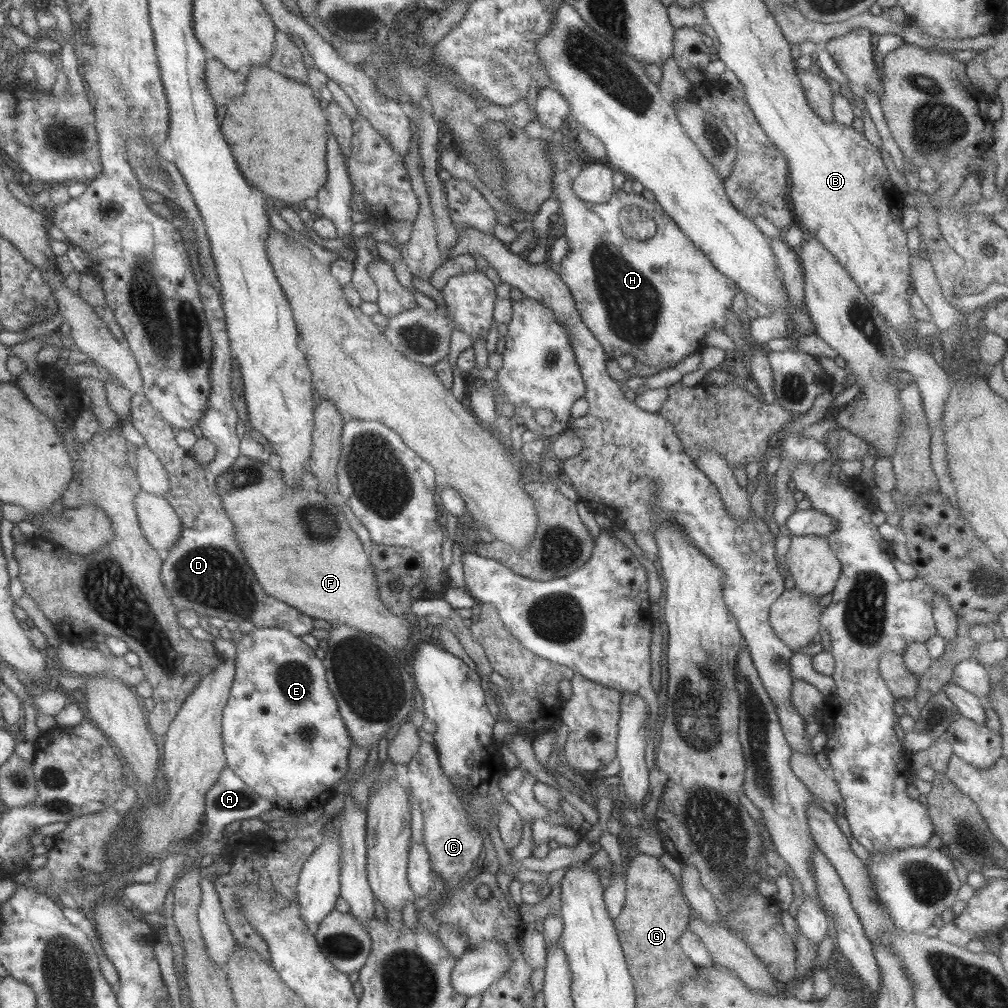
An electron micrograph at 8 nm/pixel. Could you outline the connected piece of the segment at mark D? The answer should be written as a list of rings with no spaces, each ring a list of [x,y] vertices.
[[[202,278],[198,293],[202,309],[212,338],[212,351],[209,361],[208,377],[210,382],[211,410],[219,410],[217,426],[217,451],[208,464],[199,464],[190,458],[189,453],[177,446],[175,429],[171,428],[150,406],[143,392],[130,397],[130,423],[145,439],[145,446],[155,454],[163,464],[169,483],[168,493],[164,499],[178,514],[181,523],[179,539],[173,548],[162,555],[159,576],[165,594],[172,602],[177,613],[191,610],[197,616],[217,616],[223,621],[234,620],[236,623],[250,620],[257,628],[283,628],[291,634],[301,636],[309,633],[312,618],[301,614],[292,606],[279,602],[264,594],[264,590],[255,578],[251,567],[247,564],[243,553],[235,543],[235,530],[227,518],[221,501],[216,495],[215,480],[219,474],[227,471],[239,456],[240,440],[236,436],[237,412],[231,405],[229,392],[229,368],[231,368],[232,352],[229,346],[222,299],[217,288],[207,285]]]

